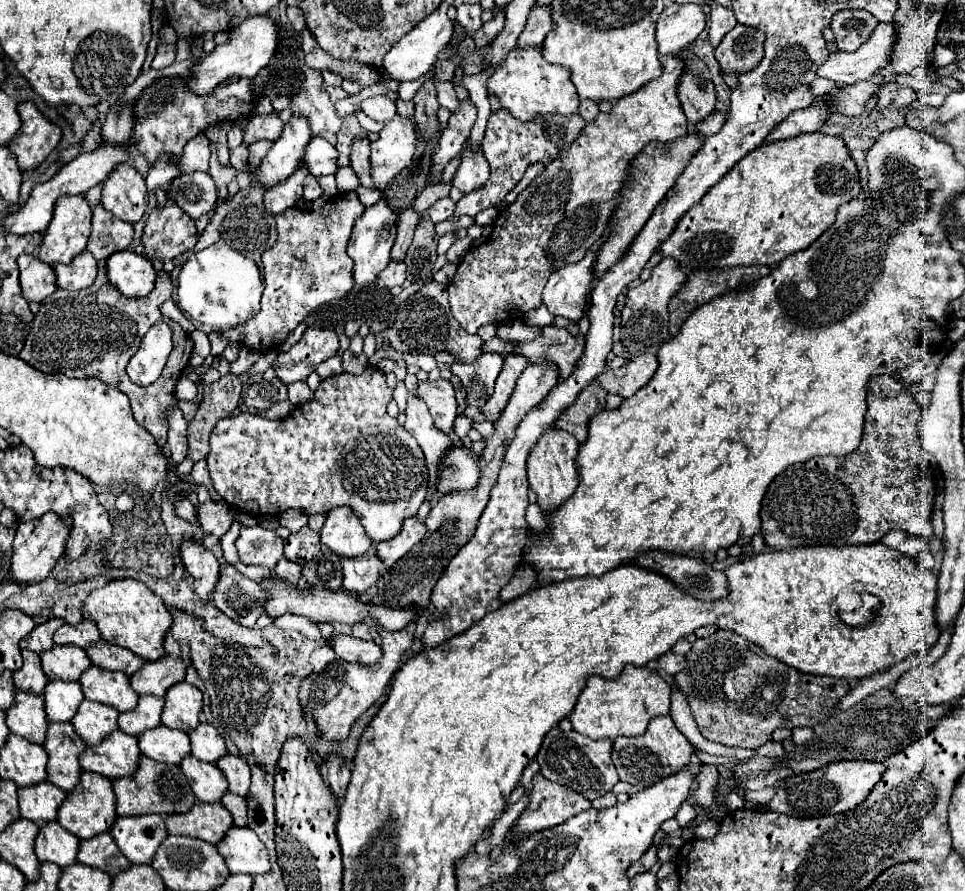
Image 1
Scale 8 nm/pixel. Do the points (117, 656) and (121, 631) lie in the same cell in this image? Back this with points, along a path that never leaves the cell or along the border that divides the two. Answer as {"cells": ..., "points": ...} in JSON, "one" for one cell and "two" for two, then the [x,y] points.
{"cells":"two","points":[[102,640],[107,641],[111,645],[125,647],[125,649],[132,651],[135,655],[139,655],[144,662]]}

